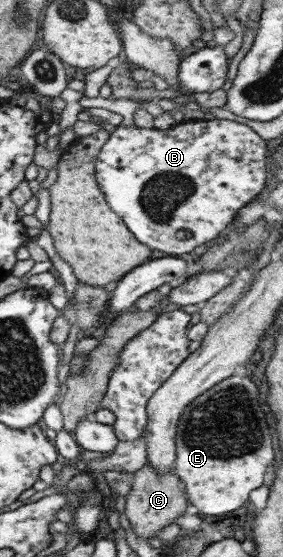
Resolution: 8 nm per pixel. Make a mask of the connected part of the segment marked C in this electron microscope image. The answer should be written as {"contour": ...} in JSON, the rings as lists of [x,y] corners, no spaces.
{"contour":[[[145,459],[141,469],[133,473],[130,489],[125,495],[124,515],[128,519],[129,527],[134,535],[148,541],[157,538],[158,530],[174,526],[174,519],[178,517],[187,506],[187,497],[173,467],[165,474],[157,471]]]}

